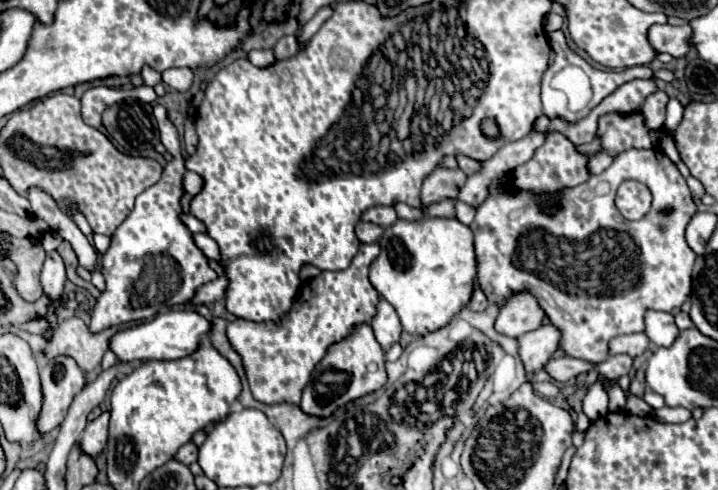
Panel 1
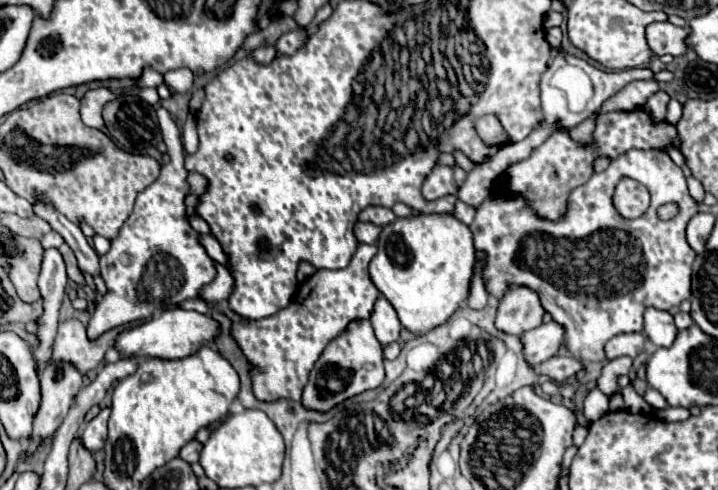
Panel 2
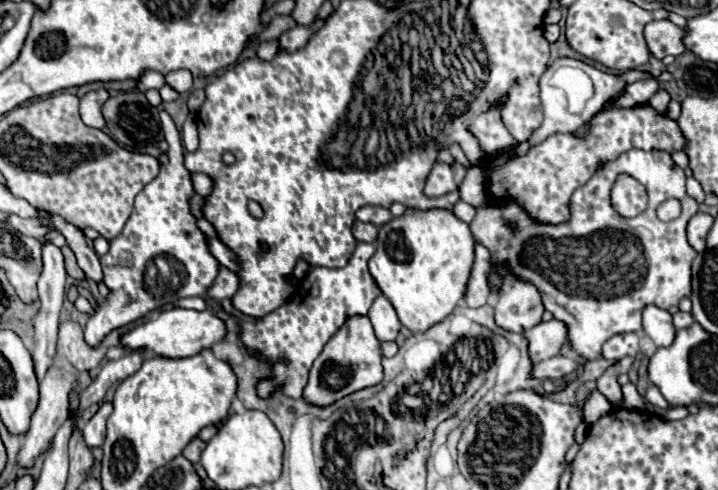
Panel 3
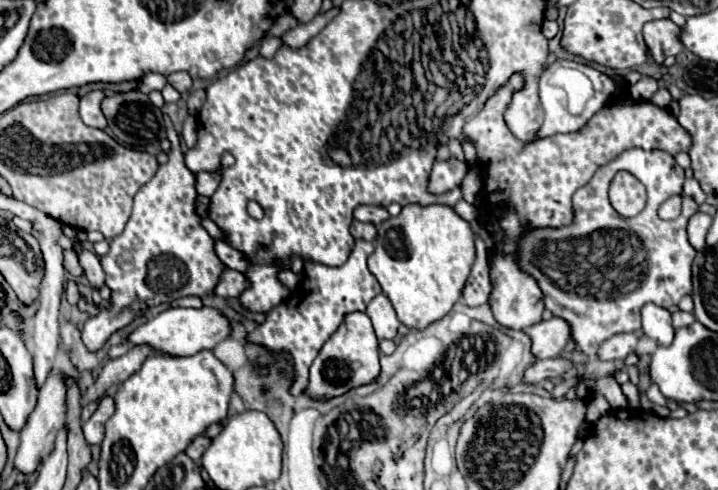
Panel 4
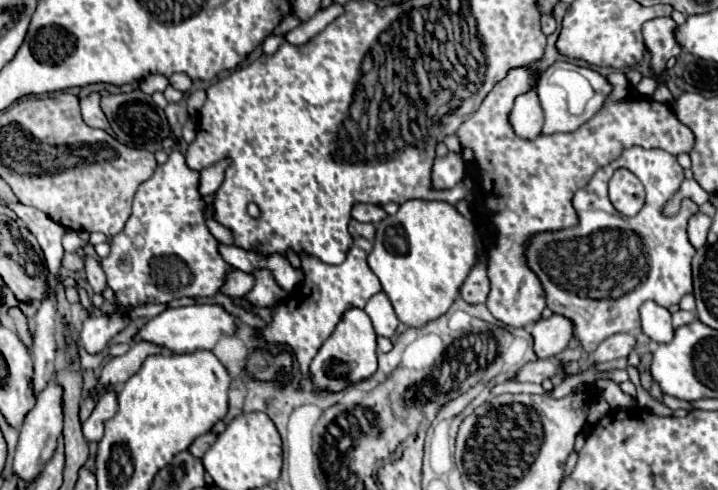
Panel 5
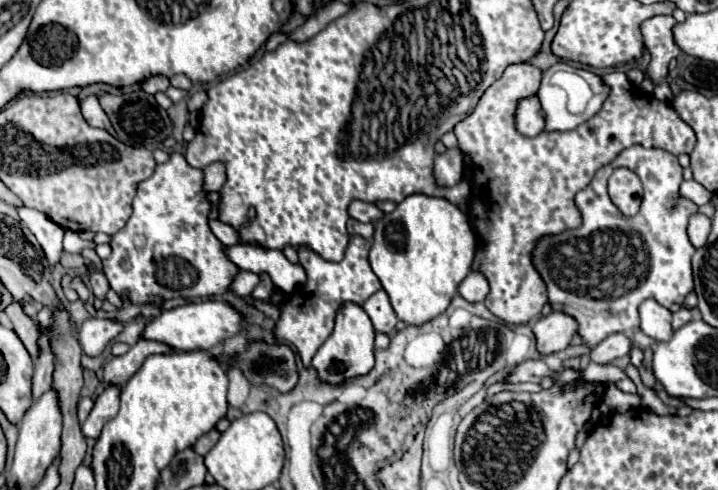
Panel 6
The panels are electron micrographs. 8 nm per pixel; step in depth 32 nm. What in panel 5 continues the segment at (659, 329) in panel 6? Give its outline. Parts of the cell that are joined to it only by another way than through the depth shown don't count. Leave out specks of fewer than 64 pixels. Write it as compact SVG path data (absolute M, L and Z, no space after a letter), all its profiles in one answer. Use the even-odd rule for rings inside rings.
M644 302L640 308L642 318L642 332L652 338L658 344L672 342L674 328L672 328L672 316L666 308L658 306L656 302Z

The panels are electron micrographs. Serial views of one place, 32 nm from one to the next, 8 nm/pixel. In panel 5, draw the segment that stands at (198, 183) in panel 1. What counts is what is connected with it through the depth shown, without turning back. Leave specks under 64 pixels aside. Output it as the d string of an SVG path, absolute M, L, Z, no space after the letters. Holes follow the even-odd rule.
M225 158L216 166L206 168L206 170L200 172L200 186L198 186L198 190L200 190L202 196L212 196L220 188L220 184L224 180L225 170L231 162L230 158Z

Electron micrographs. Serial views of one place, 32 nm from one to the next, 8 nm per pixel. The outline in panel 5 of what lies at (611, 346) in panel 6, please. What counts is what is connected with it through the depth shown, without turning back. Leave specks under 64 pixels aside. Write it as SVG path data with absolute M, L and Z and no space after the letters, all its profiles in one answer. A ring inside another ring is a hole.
M614 334L596 348L594 360L606 362L614 358L626 358L634 348L636 348L634 334Z

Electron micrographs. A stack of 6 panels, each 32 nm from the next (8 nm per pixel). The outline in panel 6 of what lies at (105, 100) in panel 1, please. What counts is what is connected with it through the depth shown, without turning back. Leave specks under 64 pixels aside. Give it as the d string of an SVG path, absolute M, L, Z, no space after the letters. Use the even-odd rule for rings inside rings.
M92 94L92 96L84 98L84 100L80 102L80 106L82 106L82 116L84 116L84 120L86 120L90 126L94 126L94 128L104 128L104 130L110 130L110 128L112 128L106 112L104 112L104 110L100 108L100 104L98 104L98 96Z

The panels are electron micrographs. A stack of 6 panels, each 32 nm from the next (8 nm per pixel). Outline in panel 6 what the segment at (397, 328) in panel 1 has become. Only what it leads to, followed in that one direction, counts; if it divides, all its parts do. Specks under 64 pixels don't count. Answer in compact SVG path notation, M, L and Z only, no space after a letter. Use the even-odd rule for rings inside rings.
M378 290L376 294L372 294L366 302L364 302L364 312L370 316L372 324L374 324L374 330L380 332L380 334L386 334L390 336L396 328L396 314L394 314L394 308L390 304L390 298L384 290Z

